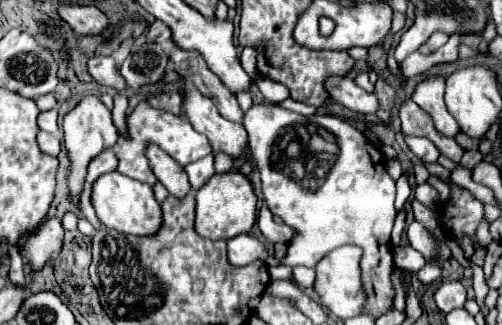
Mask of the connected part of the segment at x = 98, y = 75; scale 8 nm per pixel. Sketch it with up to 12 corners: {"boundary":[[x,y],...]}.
{"boundary":[[113,57],[89,59],[89,73],[97,83],[125,93]]}

